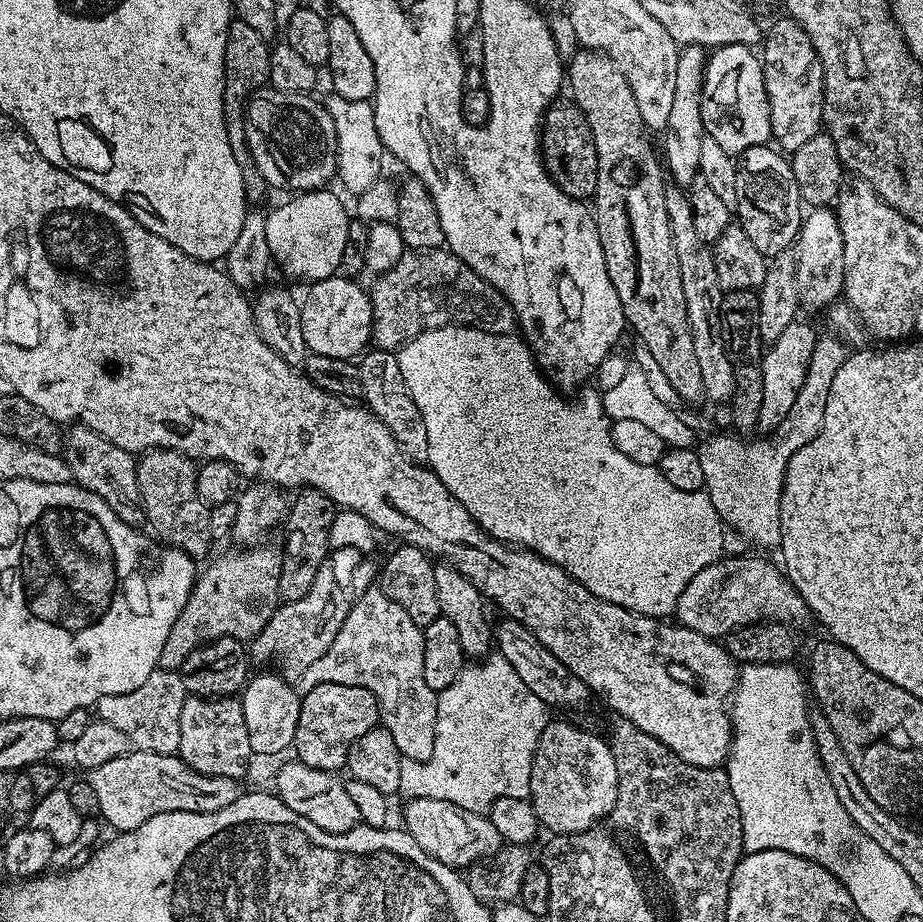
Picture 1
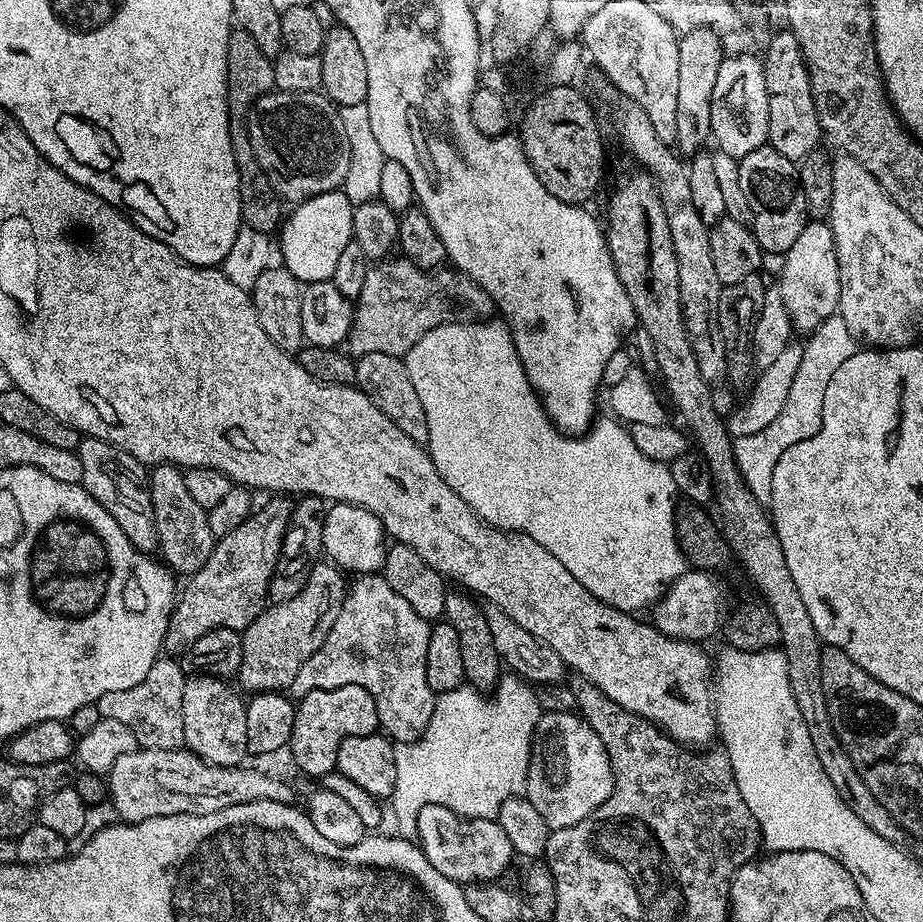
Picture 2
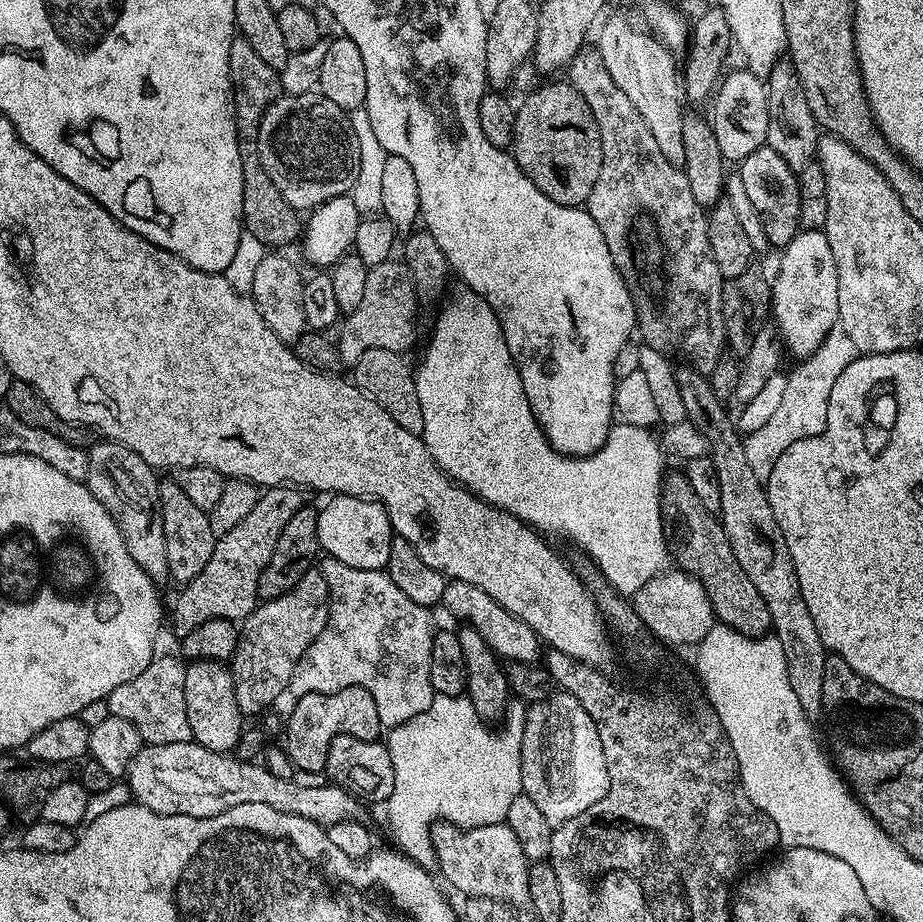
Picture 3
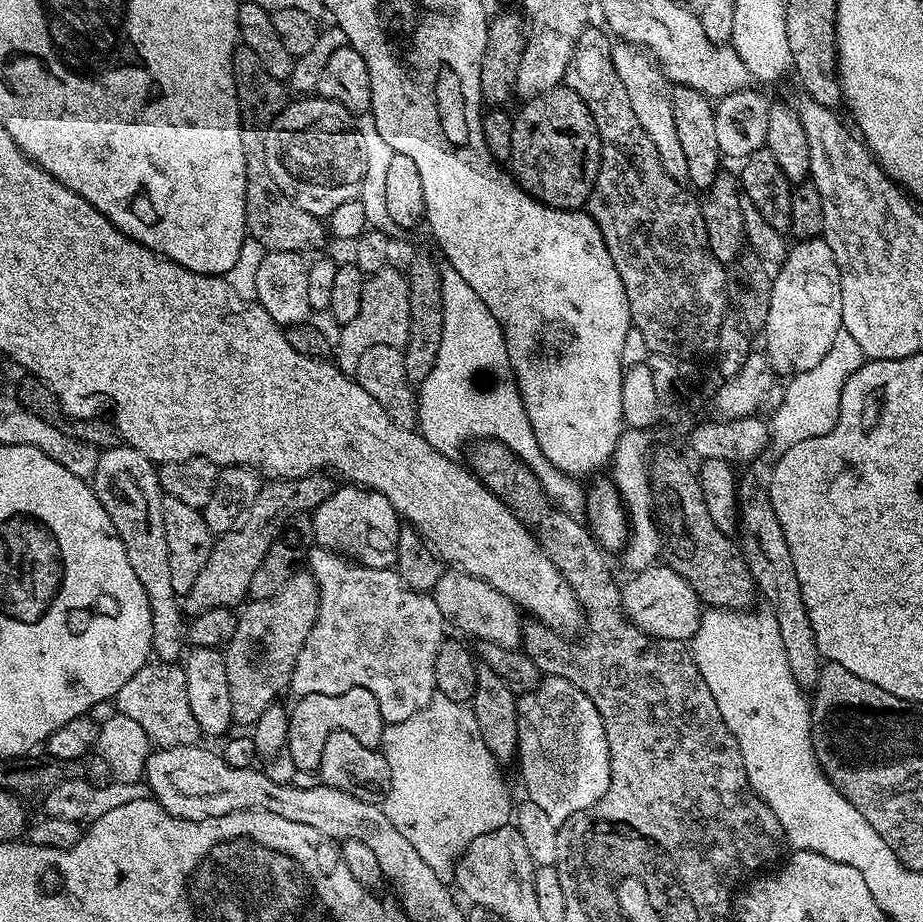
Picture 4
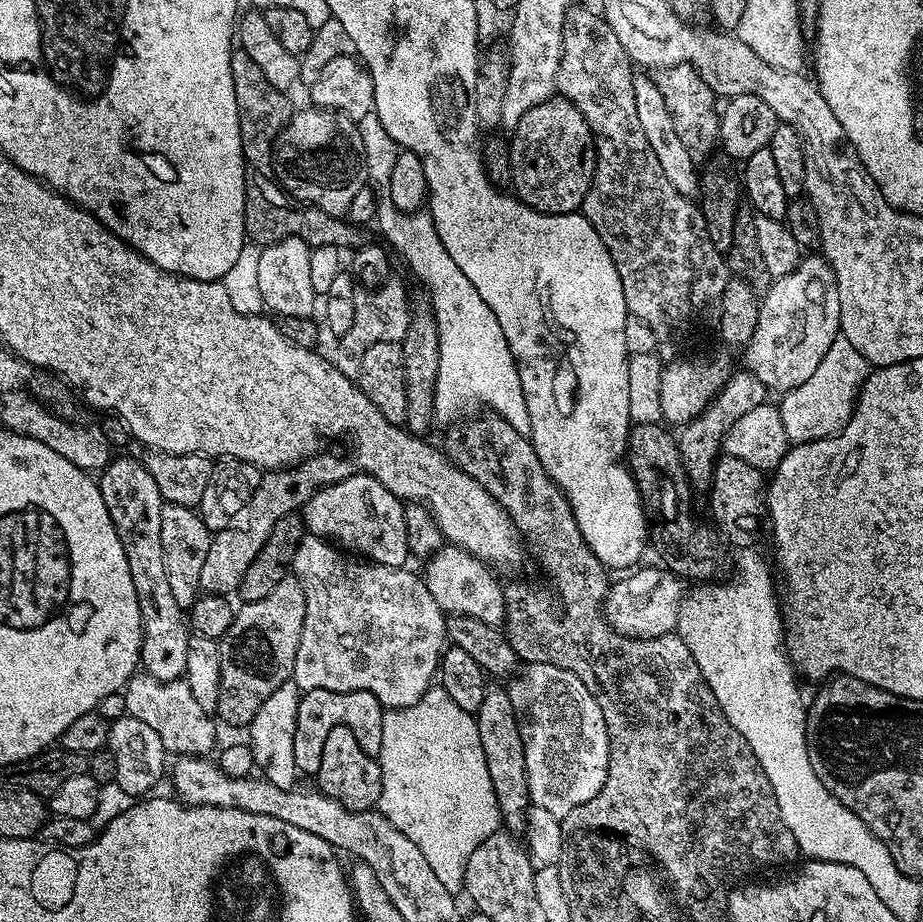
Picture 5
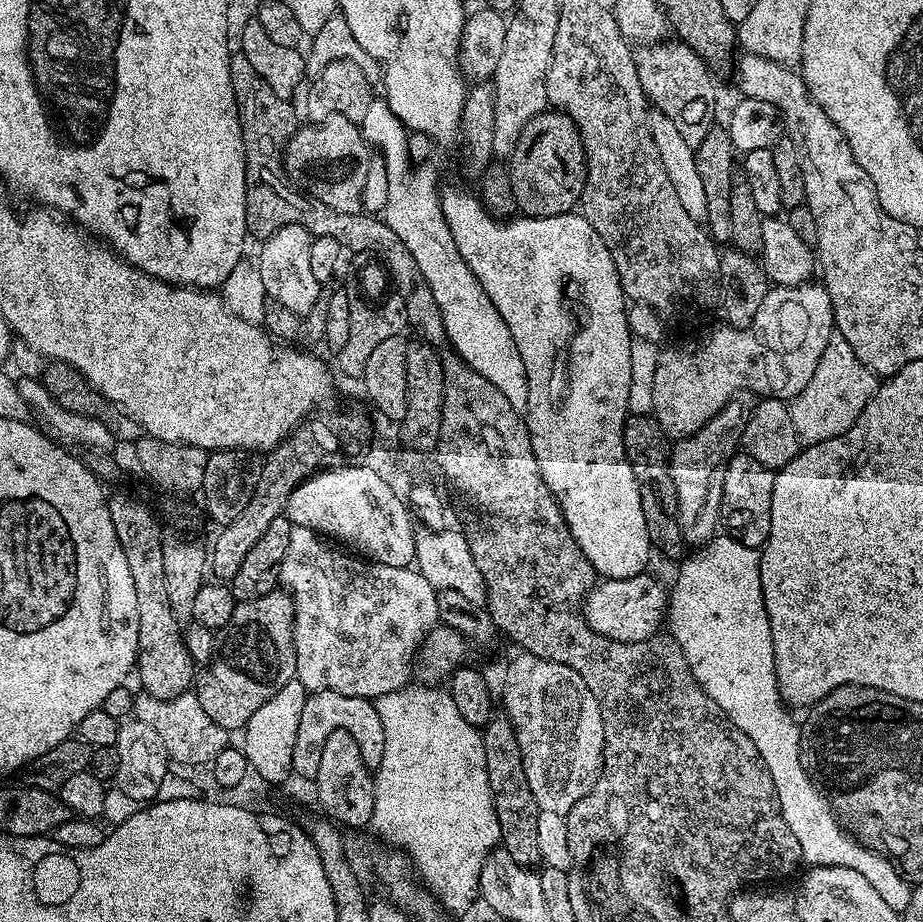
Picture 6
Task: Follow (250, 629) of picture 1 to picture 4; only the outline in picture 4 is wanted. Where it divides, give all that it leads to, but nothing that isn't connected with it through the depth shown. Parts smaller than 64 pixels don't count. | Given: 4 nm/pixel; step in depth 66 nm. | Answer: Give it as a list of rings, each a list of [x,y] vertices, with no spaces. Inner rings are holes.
[[[312,473],[300,480],[274,480],[263,483],[258,497],[254,498],[251,506],[238,516],[235,523],[236,527],[219,535],[213,541],[210,558],[206,562],[202,574],[198,574],[198,578],[194,578],[194,586],[190,586],[190,590],[182,598],[183,611],[189,617],[194,617],[206,610],[232,608],[236,606],[236,603],[239,605],[241,602],[247,601],[249,599],[250,578],[254,578],[254,570],[258,570],[258,566],[262,566],[262,558],[268,553],[270,546],[280,535],[285,523],[297,515],[315,510],[335,489],[336,482],[331,475],[317,473]]]

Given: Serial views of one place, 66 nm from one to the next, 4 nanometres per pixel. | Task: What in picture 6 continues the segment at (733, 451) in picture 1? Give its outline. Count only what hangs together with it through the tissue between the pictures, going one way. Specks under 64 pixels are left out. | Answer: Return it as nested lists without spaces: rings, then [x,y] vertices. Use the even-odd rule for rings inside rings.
[[[834,334],[830,342],[826,342],[826,350],[822,350],[822,358],[818,358],[818,367],[814,369],[810,382],[806,382],[806,390],[802,390],[790,401],[792,421],[798,438],[805,445],[809,445],[846,434],[846,430],[850,430],[850,426],[854,426],[854,422],[862,414],[866,402],[870,402],[877,387],[876,373],[871,372],[856,357],[846,338]]]

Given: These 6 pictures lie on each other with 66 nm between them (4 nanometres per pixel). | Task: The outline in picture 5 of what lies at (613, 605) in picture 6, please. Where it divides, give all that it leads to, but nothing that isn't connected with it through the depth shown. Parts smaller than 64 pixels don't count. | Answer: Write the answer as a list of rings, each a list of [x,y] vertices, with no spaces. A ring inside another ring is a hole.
[[[640,566],[631,574],[624,574],[620,581],[613,583],[604,600],[604,618],[618,634],[635,640],[649,640],[676,632],[678,610],[686,592],[680,589],[681,581],[673,572],[663,566],[644,568]]]

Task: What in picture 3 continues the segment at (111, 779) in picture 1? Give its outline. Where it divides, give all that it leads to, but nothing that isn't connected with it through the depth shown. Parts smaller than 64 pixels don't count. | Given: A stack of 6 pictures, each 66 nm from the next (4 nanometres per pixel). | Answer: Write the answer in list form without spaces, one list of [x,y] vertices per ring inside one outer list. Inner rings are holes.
[[[192,740],[141,747],[140,753],[130,762],[126,773],[127,780],[128,788],[132,791],[131,799],[163,816],[213,816],[222,814],[234,806],[250,806],[254,802],[262,802],[262,806],[282,810],[282,814],[294,814],[298,818],[306,818],[315,824],[327,826],[343,820],[357,819],[361,815],[359,812],[362,808],[361,801],[331,782],[299,784],[296,778],[278,778],[263,763],[241,760],[232,754],[206,750],[206,746]]]

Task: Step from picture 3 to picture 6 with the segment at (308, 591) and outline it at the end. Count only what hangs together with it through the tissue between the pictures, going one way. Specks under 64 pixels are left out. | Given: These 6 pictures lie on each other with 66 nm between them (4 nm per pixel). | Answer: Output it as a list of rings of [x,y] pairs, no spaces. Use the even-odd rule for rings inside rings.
[[[277,590],[257,600],[246,600],[237,603],[230,622],[219,633],[216,655],[207,665],[204,677],[198,680],[198,695],[202,710],[218,722],[218,726],[229,730],[243,729],[260,706],[270,701],[286,682],[296,679],[296,651],[292,623],[296,617],[296,607],[287,591]]]

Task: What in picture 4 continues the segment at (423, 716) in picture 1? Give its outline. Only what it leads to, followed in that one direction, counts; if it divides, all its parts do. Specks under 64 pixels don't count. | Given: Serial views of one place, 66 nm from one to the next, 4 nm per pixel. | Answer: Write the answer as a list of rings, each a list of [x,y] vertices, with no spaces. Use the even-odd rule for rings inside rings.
[[[313,547],[307,553],[306,568],[311,572],[314,582],[318,586],[320,602],[314,626],[298,654],[298,662],[292,671],[291,691],[296,691],[295,695],[301,697],[306,694],[342,694],[346,688],[370,690],[370,694],[374,694],[374,698],[378,698],[378,706],[384,715],[385,725],[406,722],[406,718],[410,718],[410,714],[418,714],[418,710],[425,708],[432,701],[433,696],[437,695],[434,658],[438,658],[438,646],[442,646],[442,642],[446,638],[446,632],[444,632],[446,621],[442,618],[442,610],[438,610],[432,595],[427,592],[415,592],[410,586],[406,586],[406,582],[402,582],[400,575],[392,568],[371,568],[365,564],[357,564],[341,556],[339,552],[330,551],[329,548]]]

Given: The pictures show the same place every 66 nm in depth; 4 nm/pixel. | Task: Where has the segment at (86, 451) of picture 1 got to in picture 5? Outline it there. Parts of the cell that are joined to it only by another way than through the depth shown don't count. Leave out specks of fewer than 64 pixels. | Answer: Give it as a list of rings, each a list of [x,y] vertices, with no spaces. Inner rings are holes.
[[[128,454],[117,455],[120,456],[117,460],[116,457],[109,459],[99,473],[98,483],[102,502],[106,502],[106,510],[122,542],[122,550],[126,550],[130,578],[134,578],[140,616],[144,619],[140,663],[143,671],[156,680],[178,680],[186,670],[190,625],[185,609],[178,606],[170,590],[170,578],[166,578],[166,558],[162,558],[162,506],[166,502],[143,463],[124,455]]]

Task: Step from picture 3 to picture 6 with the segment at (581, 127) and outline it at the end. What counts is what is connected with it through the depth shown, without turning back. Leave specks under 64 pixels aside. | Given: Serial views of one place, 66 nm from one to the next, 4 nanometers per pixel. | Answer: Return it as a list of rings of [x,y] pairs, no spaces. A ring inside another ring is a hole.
[[[545,110],[532,118],[515,143],[506,167],[517,211],[521,215],[548,219],[567,215],[579,205],[588,174],[588,161],[580,132],[564,113]]]

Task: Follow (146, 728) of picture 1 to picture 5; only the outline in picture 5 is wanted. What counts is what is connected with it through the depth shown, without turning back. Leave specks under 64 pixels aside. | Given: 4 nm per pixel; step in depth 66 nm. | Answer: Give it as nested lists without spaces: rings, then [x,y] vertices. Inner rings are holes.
[[[137,674],[128,681],[122,693],[127,715],[138,718],[138,722],[146,722],[146,726],[150,726],[150,730],[154,730],[158,738],[162,738],[165,753],[172,755],[173,752],[173,757],[176,758],[204,758],[215,746],[217,721],[198,706],[187,680],[156,680],[147,674]]]

